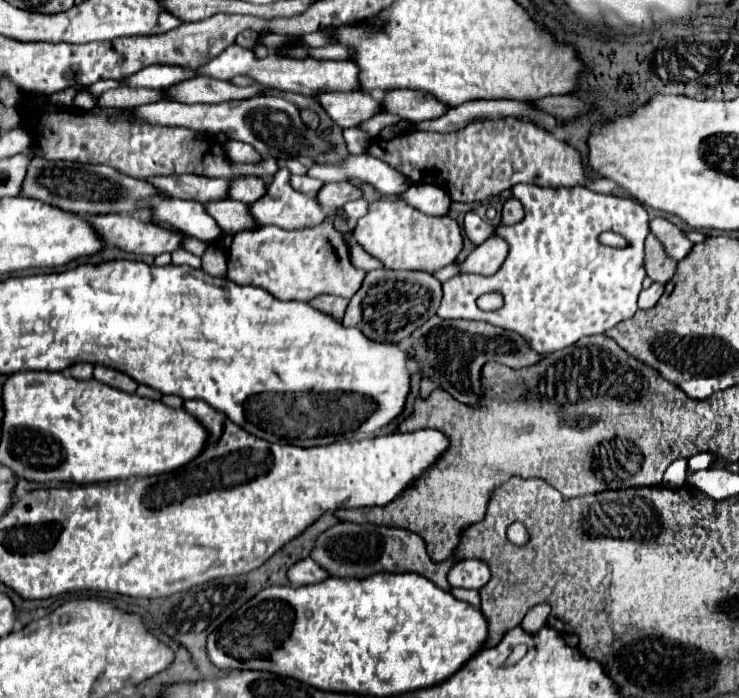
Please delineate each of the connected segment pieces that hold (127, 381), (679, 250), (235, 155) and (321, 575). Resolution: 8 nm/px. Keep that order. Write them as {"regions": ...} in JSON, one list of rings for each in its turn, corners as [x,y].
{"regions":[[[[102,365],[94,367],[94,379],[98,379],[100,383],[106,383],[110,387],[116,387],[120,391],[126,391],[126,393],[134,393],[138,387],[138,383],[132,377],[128,377],[126,373],[120,373],[116,369],[102,367]]],[[[652,219],[650,233],[660,239],[660,243],[664,245],[664,251],[666,251],[666,255],[670,255],[670,259],[678,261],[678,259],[686,257],[686,253],[692,249],[692,243],[684,237],[684,233],[678,227],[674,227],[672,223],[668,223],[666,219]]],[[[227,140],[223,150],[230,161],[256,164],[261,160],[261,155],[250,144],[240,141]]],[[[306,557],[304,561],[298,561],[294,565],[292,571],[288,571],[288,581],[292,585],[308,585],[308,583],[318,583],[322,579],[326,579],[328,573],[324,569],[320,569],[316,565],[316,561],[312,561],[310,557]]]]}

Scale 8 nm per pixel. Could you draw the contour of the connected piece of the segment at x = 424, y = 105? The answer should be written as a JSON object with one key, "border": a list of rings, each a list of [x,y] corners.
{"border":[[[396,89],[396,91],[386,91],[382,101],[382,111],[398,115],[406,121],[418,123],[424,119],[440,117],[446,111],[446,107],[438,103],[430,93],[412,91],[412,89]]]}

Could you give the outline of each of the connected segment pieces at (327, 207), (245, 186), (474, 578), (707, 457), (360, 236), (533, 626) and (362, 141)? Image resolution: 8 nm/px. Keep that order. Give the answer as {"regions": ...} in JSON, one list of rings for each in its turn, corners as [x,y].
{"regions":[[[[346,181],[340,183],[326,183],[322,189],[318,189],[318,193],[314,195],[316,201],[320,201],[320,207],[324,211],[334,211],[334,209],[342,209],[348,201],[358,199],[362,193]]],[[[232,177],[228,181],[228,195],[242,203],[254,203],[266,193],[266,183],[262,177]]],[[[466,559],[458,561],[450,571],[448,571],[448,583],[452,587],[462,587],[462,589],[480,589],[486,585],[490,579],[490,569],[484,561],[478,559]]],[[[698,453],[688,459],[690,469],[708,469],[708,467],[714,467],[714,463],[716,463],[714,453]]],[[[402,199],[370,203],[370,213],[354,227],[354,239],[388,269],[420,269],[428,273],[450,265],[462,249],[462,233],[456,221],[450,217],[428,217]]],[[[548,603],[534,605],[534,607],[526,613],[526,617],[522,619],[520,627],[522,627],[526,633],[532,633],[532,635],[534,635],[534,633],[538,633],[538,631],[544,627],[548,613],[550,613],[550,605],[548,605]]],[[[352,127],[352,129],[344,129],[344,141],[346,141],[348,153],[354,155],[354,153],[364,153],[372,139],[358,127]]]]}

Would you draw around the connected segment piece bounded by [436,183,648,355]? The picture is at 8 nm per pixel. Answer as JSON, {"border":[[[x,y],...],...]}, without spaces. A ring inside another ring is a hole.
{"border":[[[520,183],[520,185],[512,187],[512,195],[518,195],[518,201],[524,205],[524,219],[514,223],[514,225],[498,225],[496,231],[494,231],[496,237],[500,237],[500,239],[504,239],[508,243],[508,255],[506,255],[502,267],[496,271],[494,277],[470,273],[470,275],[460,275],[460,277],[452,277],[452,279],[444,281],[442,283],[442,293],[444,295],[442,295],[440,309],[436,311],[436,315],[442,317],[442,319],[476,319],[476,321],[486,321],[486,323],[502,327],[502,329],[514,329],[514,333],[520,333],[520,337],[524,337],[524,341],[528,341],[530,349],[534,353],[540,353],[540,355],[564,349],[564,347],[576,343],[584,335],[604,333],[604,331],[612,329],[616,323],[620,323],[624,319],[630,319],[636,313],[636,307],[638,307],[636,301],[638,301],[638,295],[640,295],[640,289],[642,289],[642,279],[646,277],[646,273],[644,273],[644,239],[648,235],[648,213],[646,213],[646,209],[640,203],[636,203],[634,199],[594,193],[594,191],[590,191],[586,187],[580,187],[580,185],[578,187],[558,187],[558,189],[552,189],[552,187],[536,187],[536,185]],[[602,231],[614,231],[614,233],[622,235],[628,241],[628,247],[604,247],[604,245],[600,245],[596,241],[596,237]],[[488,291],[500,291],[504,295],[504,307],[500,311],[482,311],[482,309],[478,309],[476,299],[482,293],[488,293]]]}

